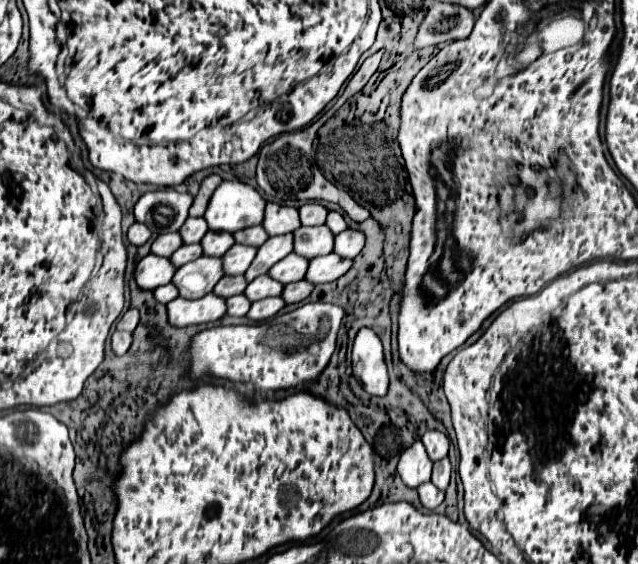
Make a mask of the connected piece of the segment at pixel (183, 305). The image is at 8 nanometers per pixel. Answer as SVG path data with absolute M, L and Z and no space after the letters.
M208 293L192 301L176 297L166 305L166 313L168 323L172 323L174 327L212 323L224 315L224 299L214 293Z

